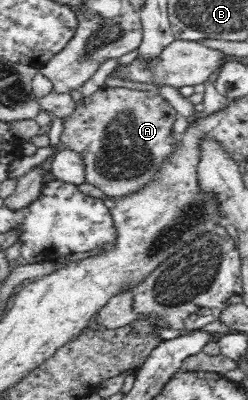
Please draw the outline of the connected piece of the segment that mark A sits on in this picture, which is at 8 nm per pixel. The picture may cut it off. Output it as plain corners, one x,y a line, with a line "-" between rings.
106,87
84,98
82,104
65,119
60,137
61,149
78,151
85,160
87,182
103,190
110,199
134,196
153,185
170,157
179,149
181,134
173,133
177,110
153,90

